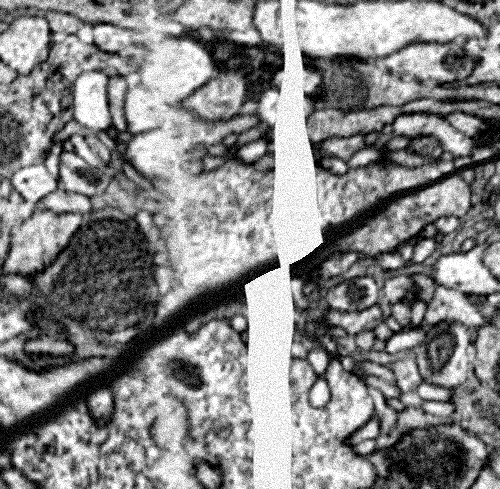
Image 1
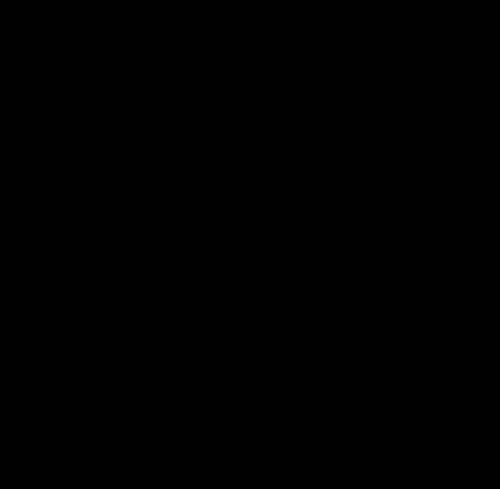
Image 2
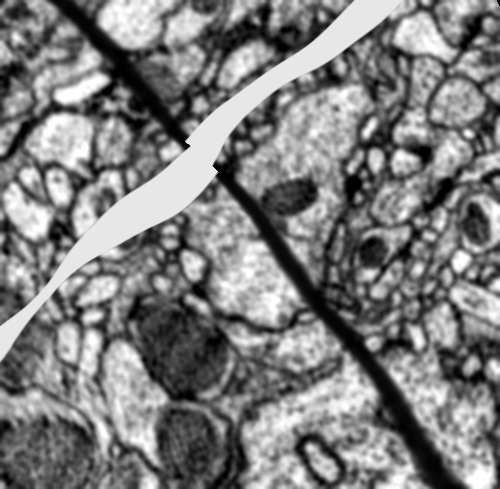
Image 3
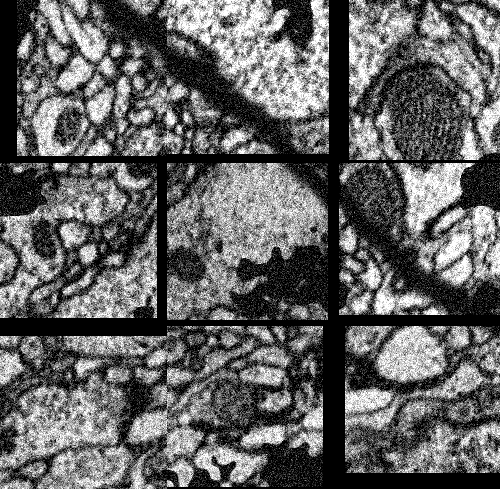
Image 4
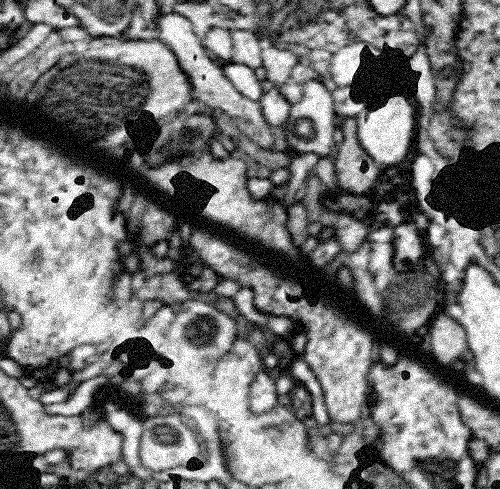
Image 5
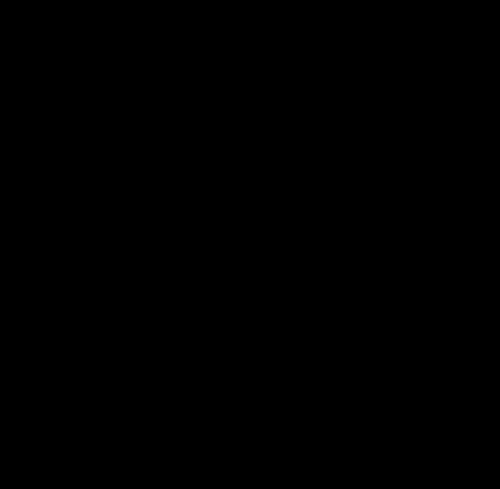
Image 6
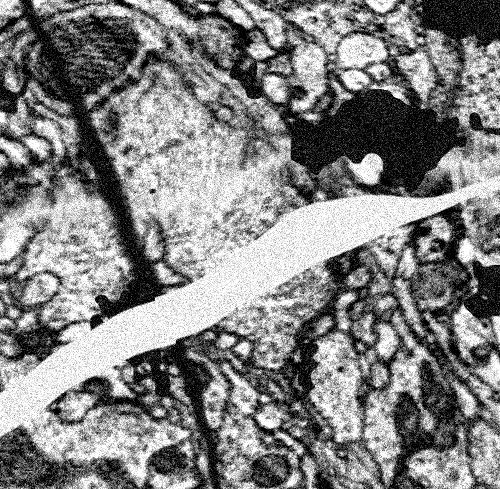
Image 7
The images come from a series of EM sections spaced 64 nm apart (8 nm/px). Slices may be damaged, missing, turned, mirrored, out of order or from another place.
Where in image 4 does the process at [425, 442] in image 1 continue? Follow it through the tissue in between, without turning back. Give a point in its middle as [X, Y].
[24, 44]

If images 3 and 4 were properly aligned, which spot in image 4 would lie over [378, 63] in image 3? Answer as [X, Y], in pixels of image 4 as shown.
[43, 358]

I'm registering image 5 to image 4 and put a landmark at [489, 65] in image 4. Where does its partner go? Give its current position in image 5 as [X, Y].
[43, 34]

